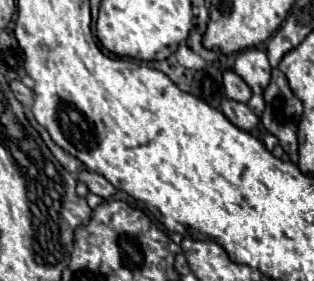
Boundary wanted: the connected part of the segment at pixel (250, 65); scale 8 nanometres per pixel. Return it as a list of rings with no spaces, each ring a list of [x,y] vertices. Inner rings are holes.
[[[258,48],[244,50],[236,56],[234,72],[238,76],[242,76],[242,80],[246,80],[246,84],[250,84],[252,98],[250,98],[248,106],[252,108],[252,112],[256,116],[260,116],[266,106],[266,102],[262,100],[262,88],[266,88],[266,84],[270,84],[270,70],[272,68],[268,64],[266,52],[258,50]]]

